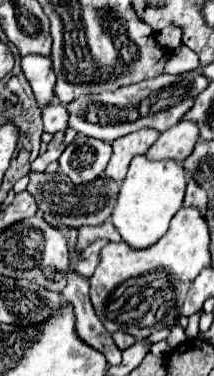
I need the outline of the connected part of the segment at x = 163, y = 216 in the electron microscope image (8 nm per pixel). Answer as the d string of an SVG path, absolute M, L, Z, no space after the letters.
M138 154L130 162L130 170L120 186L118 202L112 212L112 222L122 234L122 240L132 248L146 248L158 242L170 228L170 220L182 208L186 190L186 170L172 160L148 160Z

